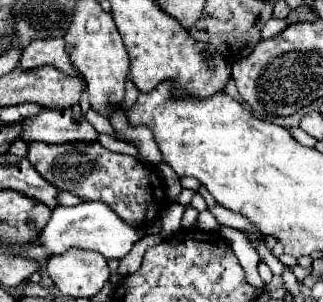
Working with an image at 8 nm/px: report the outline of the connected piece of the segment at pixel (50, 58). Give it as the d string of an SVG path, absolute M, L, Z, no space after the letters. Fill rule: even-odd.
M43 39L31 41L21 53L21 67L33 69L39 65L55 65L59 71L67 75L77 75L79 71L71 67L63 39Z

